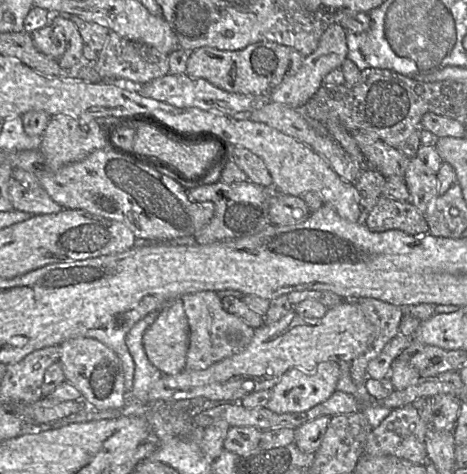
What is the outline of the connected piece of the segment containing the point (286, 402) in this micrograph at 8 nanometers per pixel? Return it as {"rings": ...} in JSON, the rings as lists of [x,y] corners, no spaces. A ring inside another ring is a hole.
{"rings":[[[322,362],[312,372],[292,368],[271,389],[267,409],[276,413],[301,413],[326,401],[336,390],[342,372],[337,362]]]}

